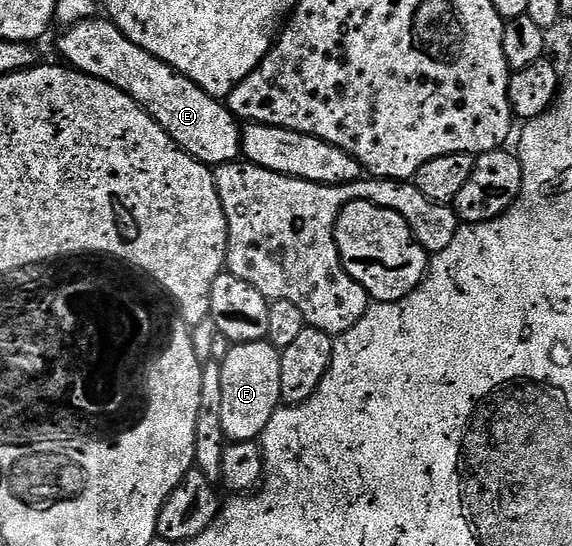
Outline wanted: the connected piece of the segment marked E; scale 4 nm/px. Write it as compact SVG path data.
M97 17L75 23L60 39L60 55L74 71L106 81L131 97L138 106L162 125L180 148L199 163L215 169L224 163L235 163L241 158L241 124L217 96L207 95L194 81L173 69L158 57L146 53L130 41L107 18Z

